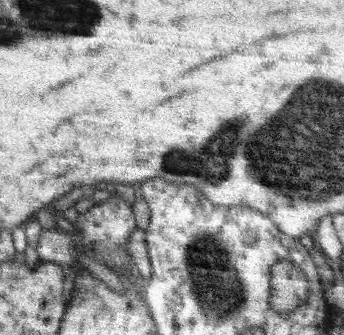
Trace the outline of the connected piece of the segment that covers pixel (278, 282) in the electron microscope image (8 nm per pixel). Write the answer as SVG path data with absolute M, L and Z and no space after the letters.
M279 262L271 268L271 310L293 312L307 300L307 280L291 262Z

